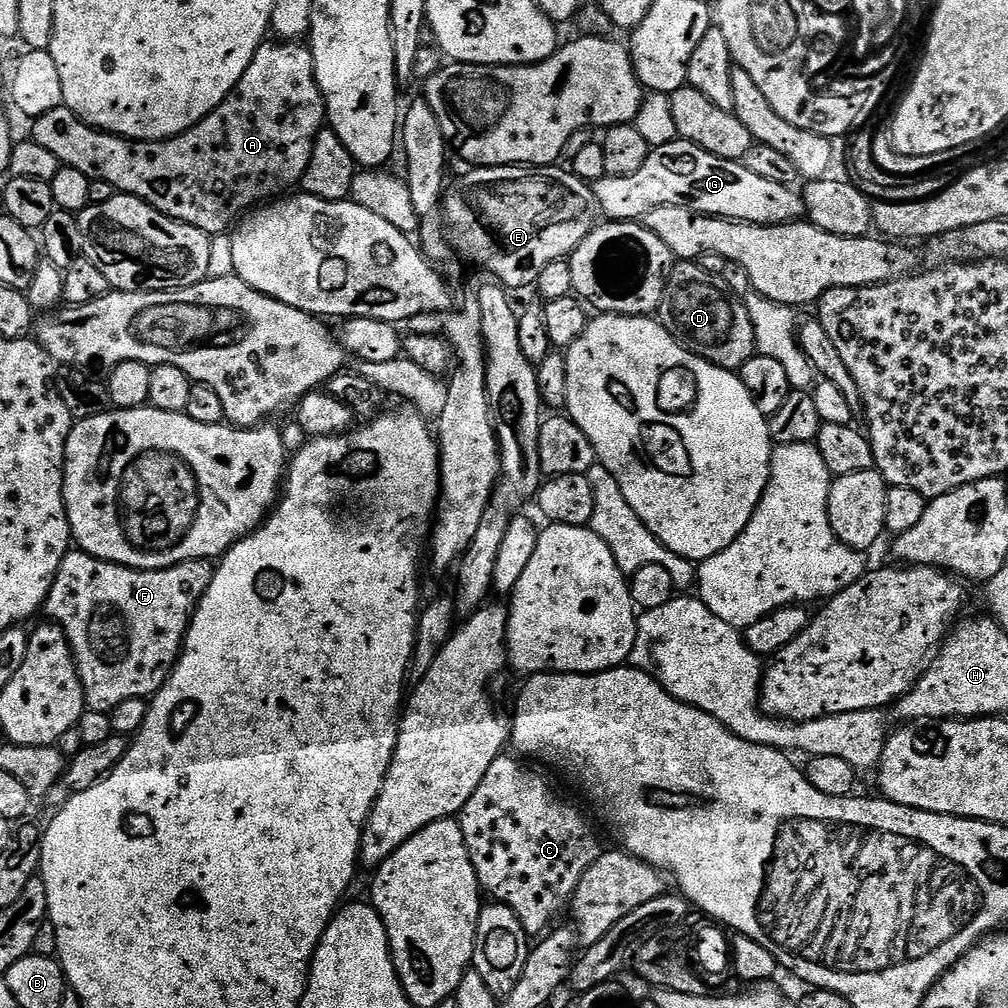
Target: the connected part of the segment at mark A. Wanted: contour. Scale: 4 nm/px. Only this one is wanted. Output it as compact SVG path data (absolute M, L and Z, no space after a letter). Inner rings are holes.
M265 42L254 54L250 66L246 66L246 74L234 86L234 90L223 100L206 119L200 120L192 128L187 128L181 136L171 136L169 140L158 140L155 142L141 142L139 140L125 140L123 136L113 136L111 132L102 132L84 123L77 118L69 108L63 106L50 110L46 114L35 117L36 124L30 132L31 139L35 140L38 146L54 154L54 158L60 160L65 168L73 168L82 174L86 174L89 180L105 180L117 193L126 196L137 196L140 200L146 201L154 206L162 214L166 214L172 220L180 220L183 224L194 226L198 230L208 233L214 237L227 233L237 223L238 218L243 217L249 210L287 193L289 190L301 183L304 179L304 171L310 162L312 147L316 136L322 131L326 124L326 113L324 110L324 98L320 95L320 88L316 85L316 75L312 69L312 54L307 47L303 48L300 42Z

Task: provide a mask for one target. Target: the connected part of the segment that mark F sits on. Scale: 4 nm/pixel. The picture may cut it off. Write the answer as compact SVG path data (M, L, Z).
M70 550L62 558L48 596L42 607L43 615L64 632L84 688L84 703L91 711L111 713L122 702L151 698L168 681L168 676L180 658L184 636L202 594L212 581L212 560L187 560L169 568L143 572L99 560L88 552Z

